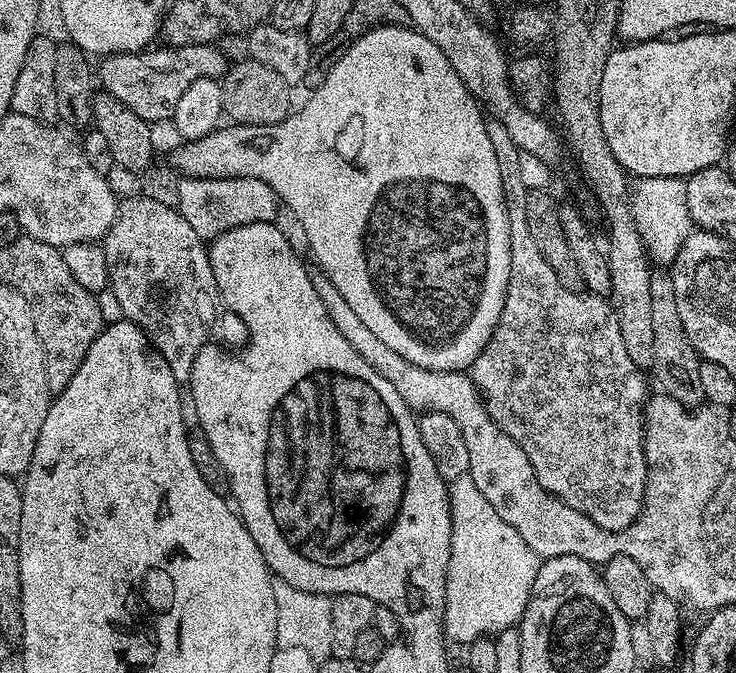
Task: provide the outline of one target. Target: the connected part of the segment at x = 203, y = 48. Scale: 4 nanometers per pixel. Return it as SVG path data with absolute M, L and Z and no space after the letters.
M215 43L182 44L179 46L149 47L142 52L116 52L103 57L98 64L98 84L105 93L118 98L138 118L149 122L167 121L182 94L186 94L190 82L198 78L215 80L226 71L224 56Z

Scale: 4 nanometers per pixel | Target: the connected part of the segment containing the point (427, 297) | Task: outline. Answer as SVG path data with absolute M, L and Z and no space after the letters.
M386 26L375 28L355 37L349 43L346 54L334 62L334 70L311 93L312 97L300 109L289 114L284 121L274 125L242 125L229 123L197 140L180 142L169 154L167 163L181 177L198 179L256 178L266 182L274 190L279 203L292 211L294 219L304 231L304 240L317 260L319 271L334 282L338 294L358 314L358 319L371 330L390 350L402 354L406 362L439 372L463 372L482 354L486 342L498 326L498 318L504 309L506 286L510 278L510 230L508 211L502 194L502 170L498 170L498 157L490 143L488 124L472 91L464 85L460 75L450 66L446 54L411 26L399 28Z

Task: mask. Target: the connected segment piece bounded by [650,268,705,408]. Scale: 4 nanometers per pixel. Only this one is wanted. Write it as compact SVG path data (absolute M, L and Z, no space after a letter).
M656 268L651 271L650 280L651 309L653 317L653 362L651 365L659 384L662 386L661 391L683 405L688 407L701 407L705 403L705 394L702 389L702 381L699 380L698 366L701 358L694 350L693 343L686 335L685 326L682 325L682 318L679 317L678 300L674 293L674 284L671 273L665 269Z

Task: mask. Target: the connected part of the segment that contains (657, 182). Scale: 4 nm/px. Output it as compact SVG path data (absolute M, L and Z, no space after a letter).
M641 176L631 185L630 193L634 222L649 257L657 265L671 265L686 238L694 231L690 206L686 206L684 180L678 176Z

